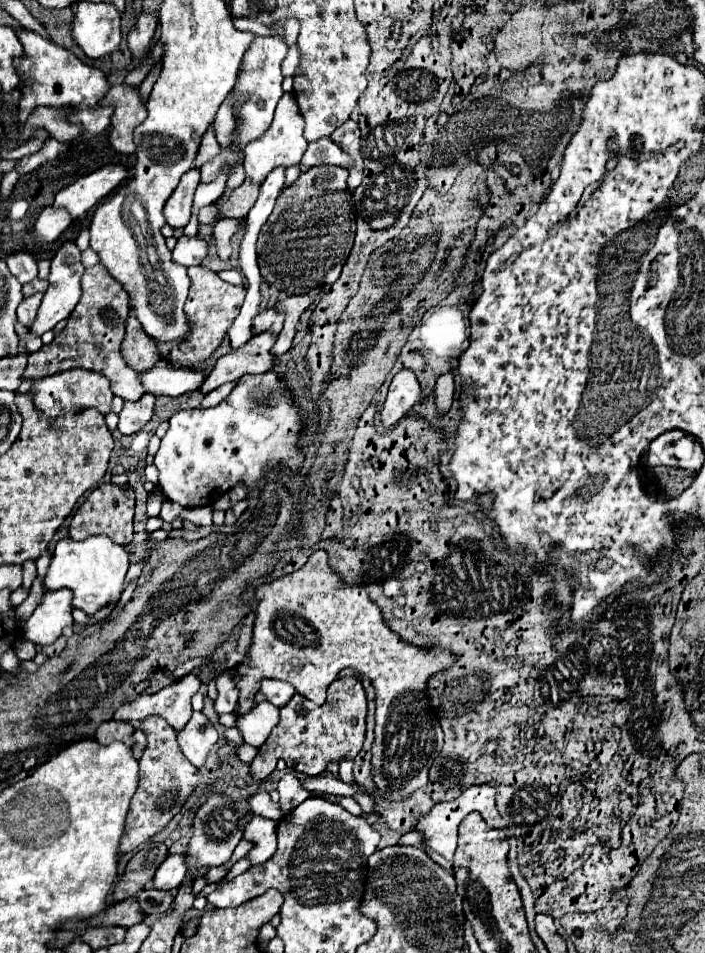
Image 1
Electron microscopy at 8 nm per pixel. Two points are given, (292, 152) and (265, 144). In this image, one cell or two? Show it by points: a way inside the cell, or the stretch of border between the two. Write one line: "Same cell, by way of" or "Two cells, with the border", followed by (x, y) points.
Same cell, by way of (279, 145)

